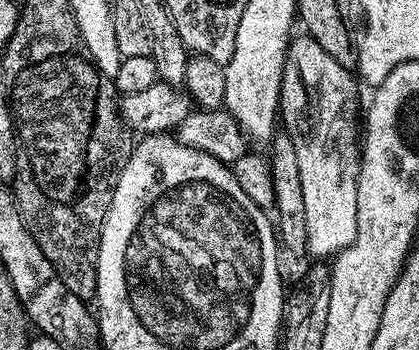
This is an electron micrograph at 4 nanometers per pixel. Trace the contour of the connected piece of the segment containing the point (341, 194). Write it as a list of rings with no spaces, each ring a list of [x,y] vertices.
[[[296,37],[287,48],[279,109],[282,125],[283,122],[287,125],[284,126],[286,133],[291,135],[293,148],[297,148],[297,168],[301,168],[306,253],[317,260],[327,260],[351,244],[357,232],[357,184],[361,161],[360,83],[348,67],[333,60],[333,56],[321,48],[318,40],[302,37]]]

